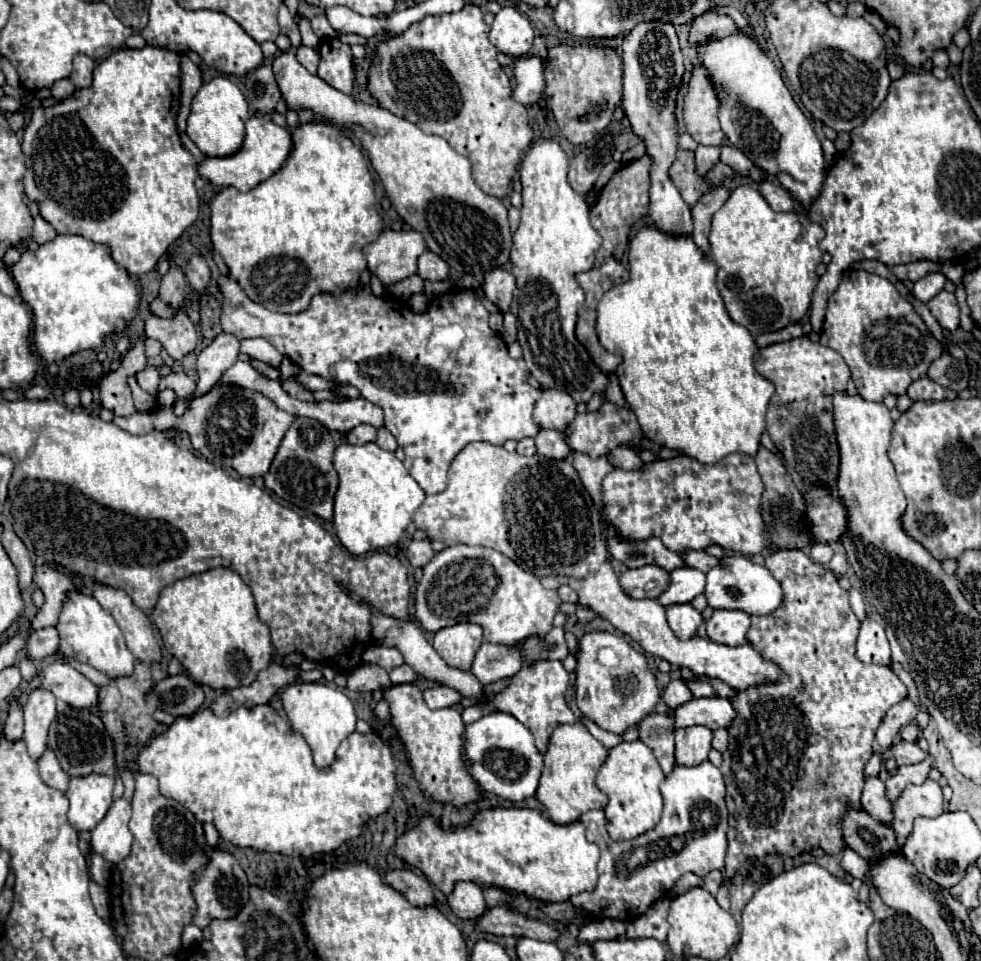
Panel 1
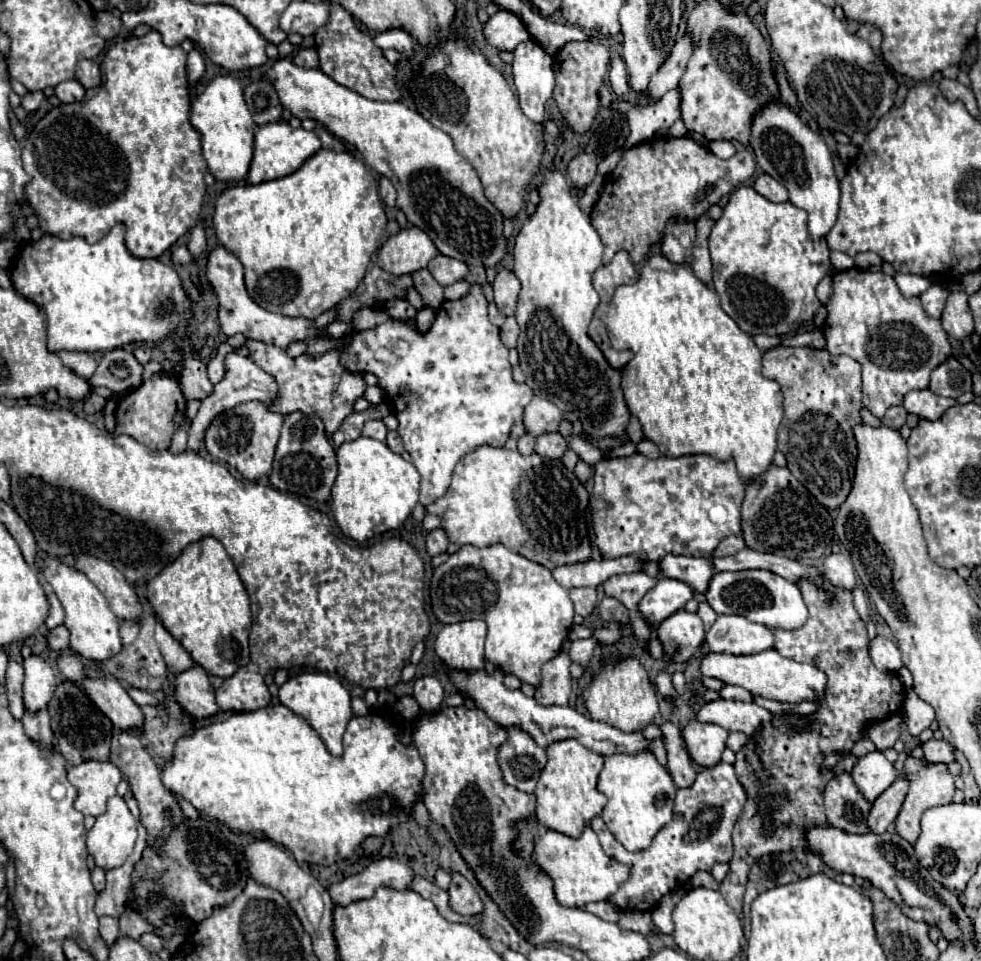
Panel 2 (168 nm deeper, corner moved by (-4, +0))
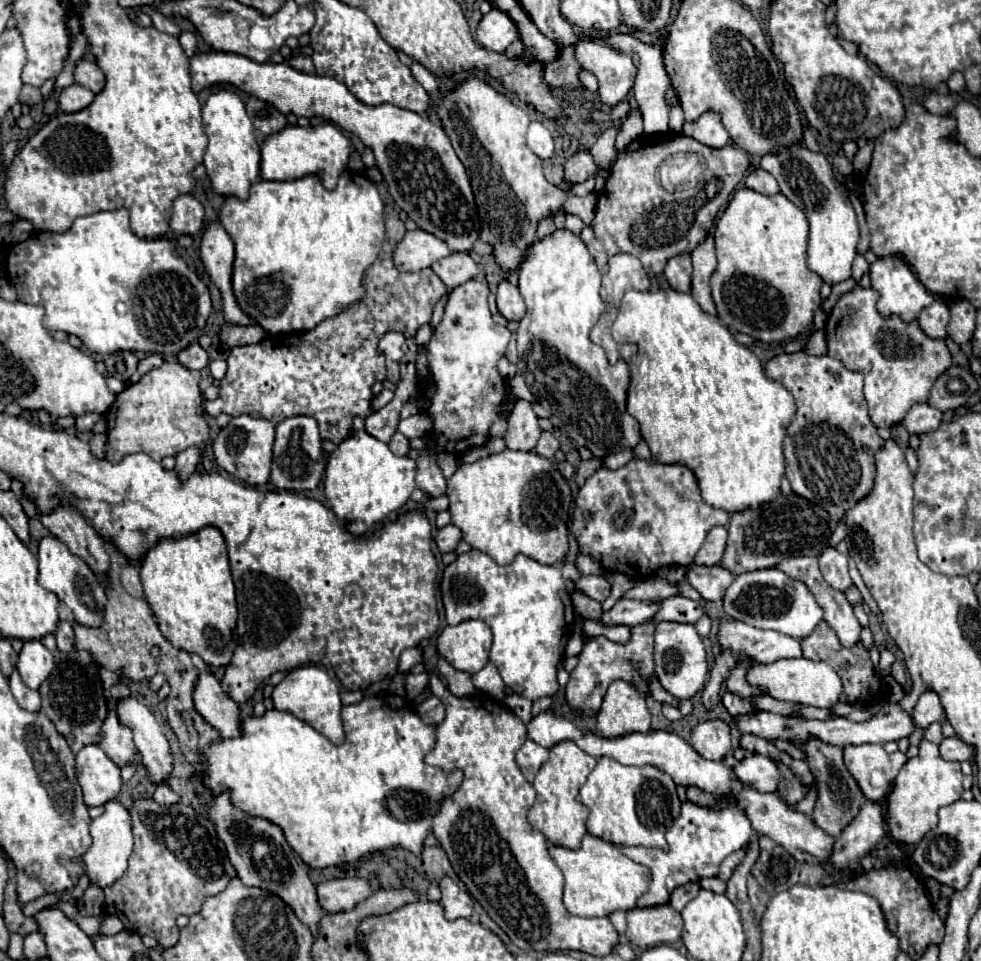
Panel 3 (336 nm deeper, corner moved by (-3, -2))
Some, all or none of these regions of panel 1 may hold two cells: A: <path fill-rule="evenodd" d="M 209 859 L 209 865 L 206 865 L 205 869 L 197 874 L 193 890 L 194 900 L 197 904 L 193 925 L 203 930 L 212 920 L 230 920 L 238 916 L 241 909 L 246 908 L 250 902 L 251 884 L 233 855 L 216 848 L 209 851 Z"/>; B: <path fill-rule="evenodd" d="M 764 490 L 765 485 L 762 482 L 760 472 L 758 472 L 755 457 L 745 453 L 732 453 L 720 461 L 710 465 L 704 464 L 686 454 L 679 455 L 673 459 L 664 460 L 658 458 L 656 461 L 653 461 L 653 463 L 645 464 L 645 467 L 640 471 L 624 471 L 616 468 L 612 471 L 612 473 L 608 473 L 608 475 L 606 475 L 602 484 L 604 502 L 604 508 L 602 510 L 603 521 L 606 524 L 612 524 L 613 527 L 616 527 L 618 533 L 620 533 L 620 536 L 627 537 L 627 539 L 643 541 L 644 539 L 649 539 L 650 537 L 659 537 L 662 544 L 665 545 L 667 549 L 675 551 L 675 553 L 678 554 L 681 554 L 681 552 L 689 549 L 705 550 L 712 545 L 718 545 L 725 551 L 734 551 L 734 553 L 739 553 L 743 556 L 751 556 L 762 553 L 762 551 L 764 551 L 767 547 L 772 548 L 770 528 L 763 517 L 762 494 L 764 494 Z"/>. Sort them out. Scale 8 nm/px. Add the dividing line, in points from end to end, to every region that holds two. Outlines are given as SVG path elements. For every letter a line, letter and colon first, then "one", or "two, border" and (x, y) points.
A: one
B: one

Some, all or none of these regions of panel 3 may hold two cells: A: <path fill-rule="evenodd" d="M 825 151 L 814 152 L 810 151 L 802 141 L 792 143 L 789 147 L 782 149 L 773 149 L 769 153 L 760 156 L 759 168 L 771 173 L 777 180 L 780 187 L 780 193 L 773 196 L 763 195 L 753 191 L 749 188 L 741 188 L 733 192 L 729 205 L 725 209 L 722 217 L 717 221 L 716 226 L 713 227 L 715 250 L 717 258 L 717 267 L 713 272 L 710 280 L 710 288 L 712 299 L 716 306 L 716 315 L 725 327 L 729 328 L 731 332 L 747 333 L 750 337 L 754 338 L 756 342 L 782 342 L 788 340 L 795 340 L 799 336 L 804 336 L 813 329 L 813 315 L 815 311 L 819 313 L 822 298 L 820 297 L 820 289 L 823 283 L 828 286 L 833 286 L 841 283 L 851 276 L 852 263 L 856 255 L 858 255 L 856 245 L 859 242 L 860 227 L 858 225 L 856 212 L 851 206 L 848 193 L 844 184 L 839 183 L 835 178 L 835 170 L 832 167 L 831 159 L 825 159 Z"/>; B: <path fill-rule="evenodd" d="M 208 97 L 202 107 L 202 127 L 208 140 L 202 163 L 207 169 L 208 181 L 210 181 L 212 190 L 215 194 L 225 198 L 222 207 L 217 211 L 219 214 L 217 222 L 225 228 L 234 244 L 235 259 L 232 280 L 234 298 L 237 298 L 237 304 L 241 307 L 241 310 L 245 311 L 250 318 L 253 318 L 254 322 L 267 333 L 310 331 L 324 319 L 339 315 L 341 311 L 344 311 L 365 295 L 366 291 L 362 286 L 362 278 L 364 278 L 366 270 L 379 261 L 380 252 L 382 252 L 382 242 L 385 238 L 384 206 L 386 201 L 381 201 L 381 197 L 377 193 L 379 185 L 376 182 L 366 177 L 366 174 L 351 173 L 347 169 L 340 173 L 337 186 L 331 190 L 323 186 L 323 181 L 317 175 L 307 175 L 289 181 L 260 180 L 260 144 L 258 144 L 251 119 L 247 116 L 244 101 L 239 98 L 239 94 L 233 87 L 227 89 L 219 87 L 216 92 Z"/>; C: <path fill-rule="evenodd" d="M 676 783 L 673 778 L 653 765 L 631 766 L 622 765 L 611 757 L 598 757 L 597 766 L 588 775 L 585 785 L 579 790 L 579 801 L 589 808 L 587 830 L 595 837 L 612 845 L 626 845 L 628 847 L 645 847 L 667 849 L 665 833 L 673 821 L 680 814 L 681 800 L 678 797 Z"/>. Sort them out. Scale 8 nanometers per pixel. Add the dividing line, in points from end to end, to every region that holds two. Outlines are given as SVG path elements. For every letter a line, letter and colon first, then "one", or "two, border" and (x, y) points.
A: two, border (780, 193), (784, 194), (807, 219), (809, 227), (806, 264), (824, 282)
B: two, border (259, 180), (250, 186), (249, 194), (246, 198), (241, 199), (234, 195), (225, 198)
C: one

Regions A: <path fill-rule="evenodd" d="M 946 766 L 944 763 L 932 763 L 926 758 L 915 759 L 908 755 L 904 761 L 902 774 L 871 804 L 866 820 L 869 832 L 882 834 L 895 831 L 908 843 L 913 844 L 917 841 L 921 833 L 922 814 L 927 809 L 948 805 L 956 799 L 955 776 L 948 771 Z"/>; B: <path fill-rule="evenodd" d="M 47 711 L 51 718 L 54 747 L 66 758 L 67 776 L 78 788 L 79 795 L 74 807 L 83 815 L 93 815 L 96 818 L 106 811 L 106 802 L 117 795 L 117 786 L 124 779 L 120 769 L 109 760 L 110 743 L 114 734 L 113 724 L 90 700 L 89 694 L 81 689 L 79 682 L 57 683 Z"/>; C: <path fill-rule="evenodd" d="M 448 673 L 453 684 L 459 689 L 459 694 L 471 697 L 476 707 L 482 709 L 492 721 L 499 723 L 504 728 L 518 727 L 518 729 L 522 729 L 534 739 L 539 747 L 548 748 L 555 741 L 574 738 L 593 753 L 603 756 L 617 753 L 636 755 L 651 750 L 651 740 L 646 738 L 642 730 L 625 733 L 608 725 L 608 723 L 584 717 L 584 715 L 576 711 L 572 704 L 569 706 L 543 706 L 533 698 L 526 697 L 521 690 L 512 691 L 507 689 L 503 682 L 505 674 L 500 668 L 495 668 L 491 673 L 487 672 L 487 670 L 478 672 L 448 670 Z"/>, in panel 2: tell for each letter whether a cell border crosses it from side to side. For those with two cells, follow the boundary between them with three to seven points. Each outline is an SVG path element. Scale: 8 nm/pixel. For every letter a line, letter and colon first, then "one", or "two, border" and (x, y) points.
A: two, border (901, 775), (907, 780), (908, 787), (895, 817), (894, 830)
B: two, border (108, 760), (103, 761), (90, 758), (68, 767)
C: one

